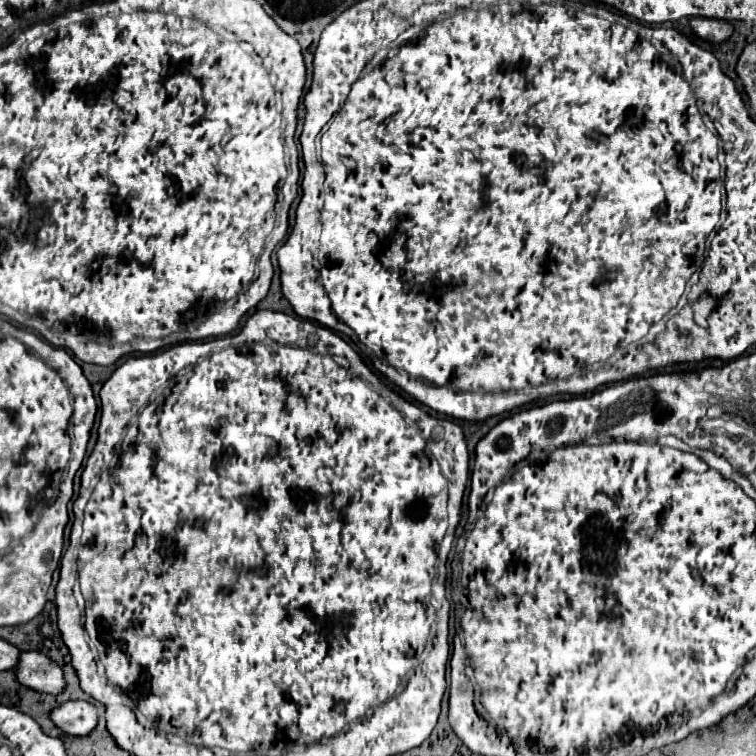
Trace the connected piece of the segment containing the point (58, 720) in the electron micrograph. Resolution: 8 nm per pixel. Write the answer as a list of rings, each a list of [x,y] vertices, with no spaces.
[[[68,701],[54,707],[50,711],[50,719],[62,733],[82,737],[94,729],[98,721],[98,711],[88,701]]]

